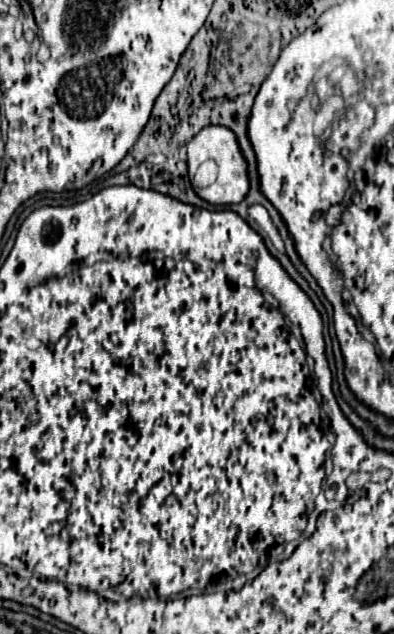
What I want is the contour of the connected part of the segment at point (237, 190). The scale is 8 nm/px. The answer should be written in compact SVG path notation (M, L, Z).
M209 125L205 129L201 129L187 145L187 169L189 169L189 177L193 177L195 169L207 161L207 159L213 159L217 165L219 165L219 177L215 181L215 185L209 185L205 189L197 189L195 193L209 201L209 203L215 203L215 205L233 205L233 203L239 203L243 201L243 197L247 195L249 191L249 177L247 177L247 163L241 155L241 149L235 141L235 135L231 129L227 127L221 127L221 125Z

